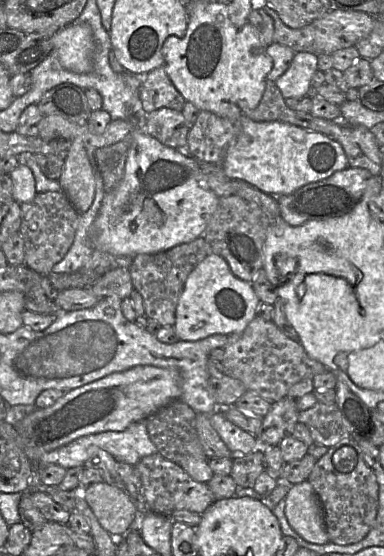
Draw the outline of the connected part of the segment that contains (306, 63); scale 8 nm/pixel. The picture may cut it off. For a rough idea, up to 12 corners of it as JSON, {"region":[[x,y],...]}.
{"region":[[295,53],[275,82],[285,99],[305,97],[318,56]]}

